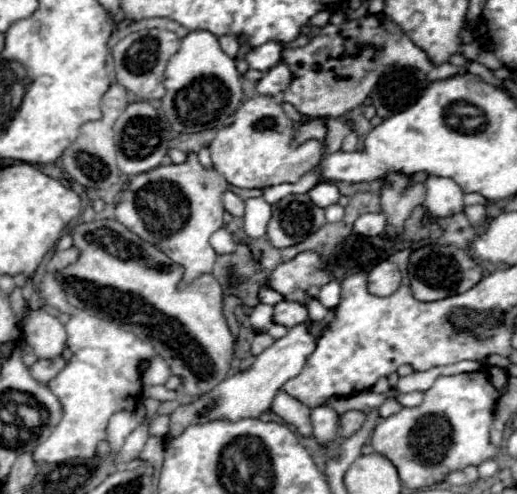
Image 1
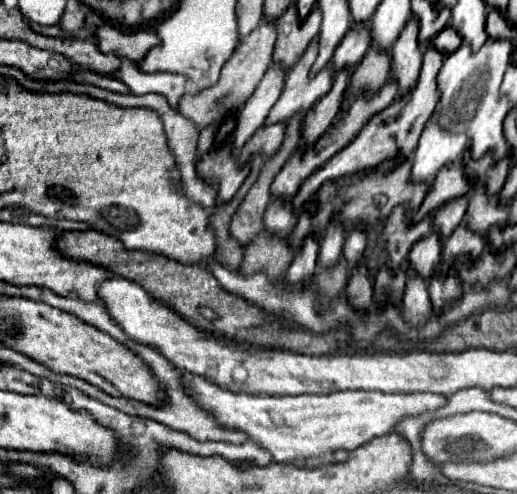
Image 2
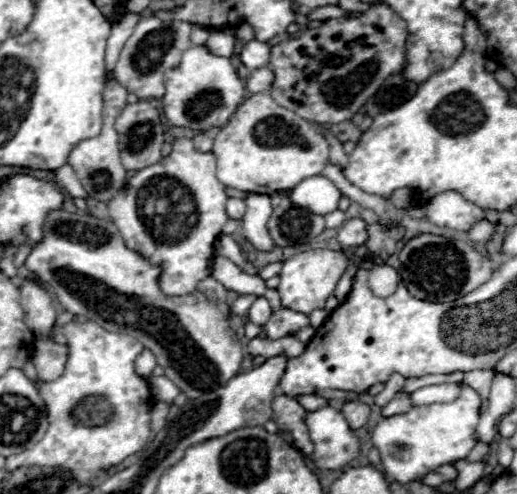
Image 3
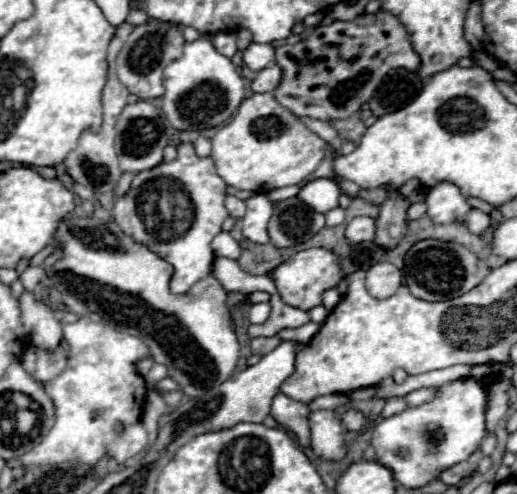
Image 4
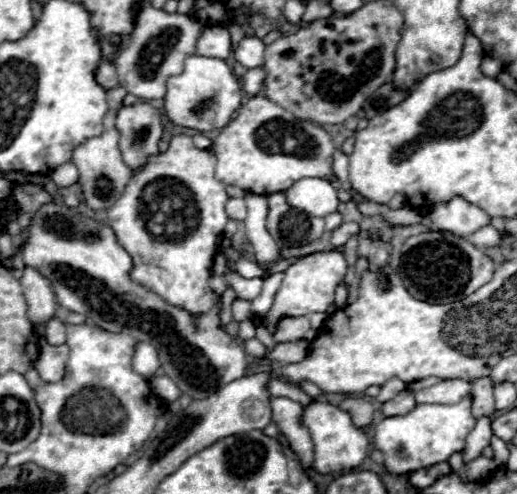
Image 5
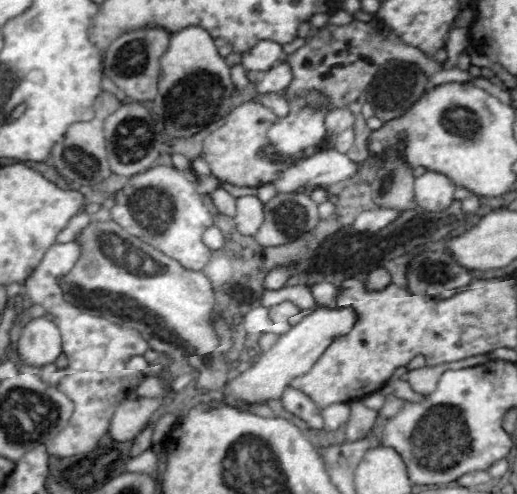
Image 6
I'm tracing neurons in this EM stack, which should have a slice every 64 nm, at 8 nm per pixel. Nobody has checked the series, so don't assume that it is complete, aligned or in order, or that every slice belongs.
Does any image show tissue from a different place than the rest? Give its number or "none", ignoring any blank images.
2

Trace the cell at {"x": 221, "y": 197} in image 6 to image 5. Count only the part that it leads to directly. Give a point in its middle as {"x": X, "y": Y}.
{"x": 236, "y": 209}

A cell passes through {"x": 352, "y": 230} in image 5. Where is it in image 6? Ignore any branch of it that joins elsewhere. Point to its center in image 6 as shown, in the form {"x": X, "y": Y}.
{"x": 368, "y": 222}

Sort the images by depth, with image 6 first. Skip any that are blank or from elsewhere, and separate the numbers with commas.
6, 1, 4, 3, 5

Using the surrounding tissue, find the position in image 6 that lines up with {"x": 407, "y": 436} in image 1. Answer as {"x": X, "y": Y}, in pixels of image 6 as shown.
{"x": 414, "y": 435}

